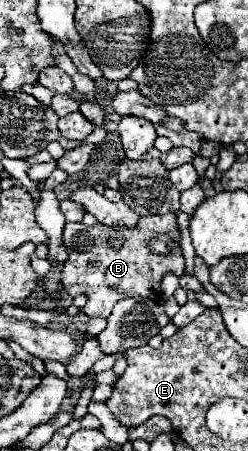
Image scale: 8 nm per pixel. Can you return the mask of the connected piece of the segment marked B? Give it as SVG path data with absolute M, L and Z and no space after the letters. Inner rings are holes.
M165 213L165 215L147 215L139 219L139 227L135 229L127 229L127 227L107 227L107 225L93 225L87 227L83 223L67 223L65 231L63 231L63 243L67 247L69 253L69 261L63 269L63 287L71 297L77 295L87 295L87 303L83 307L83 313L87 317L109 317L113 305L123 299L123 297L135 297L141 295L144 299L159 299L159 291L161 291L161 281L165 273L175 273L181 276L185 273L185 259L179 247L179 229L175 223L175 213ZM159 233L169 233L175 239L175 249L171 255L153 255L147 249L147 243L151 237L159 235Z

